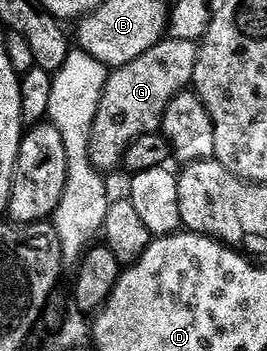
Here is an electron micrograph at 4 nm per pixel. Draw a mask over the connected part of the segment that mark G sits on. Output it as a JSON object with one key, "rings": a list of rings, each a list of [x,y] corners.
{"rings":[[[166,38],[147,50],[147,54],[135,58],[135,62],[110,71],[89,142],[89,158],[98,172],[110,174],[120,169],[129,144],[158,131],[169,103],[192,85],[197,49],[192,40]]]}

